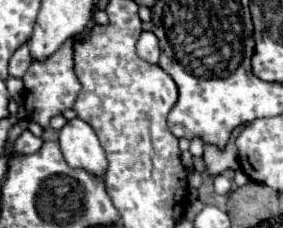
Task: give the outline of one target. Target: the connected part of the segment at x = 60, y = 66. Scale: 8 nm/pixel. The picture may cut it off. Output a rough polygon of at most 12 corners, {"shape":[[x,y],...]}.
{"shape":[[74,39],[24,75],[28,119],[42,129],[80,91]]}

